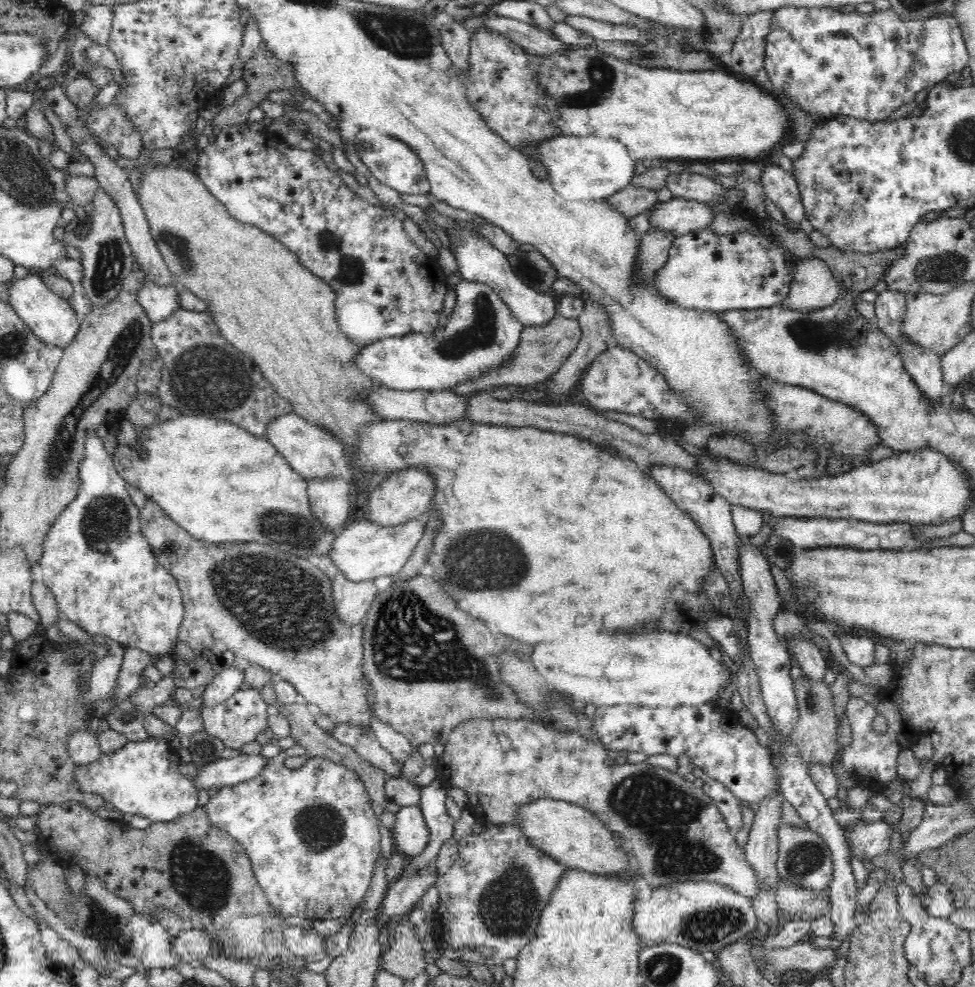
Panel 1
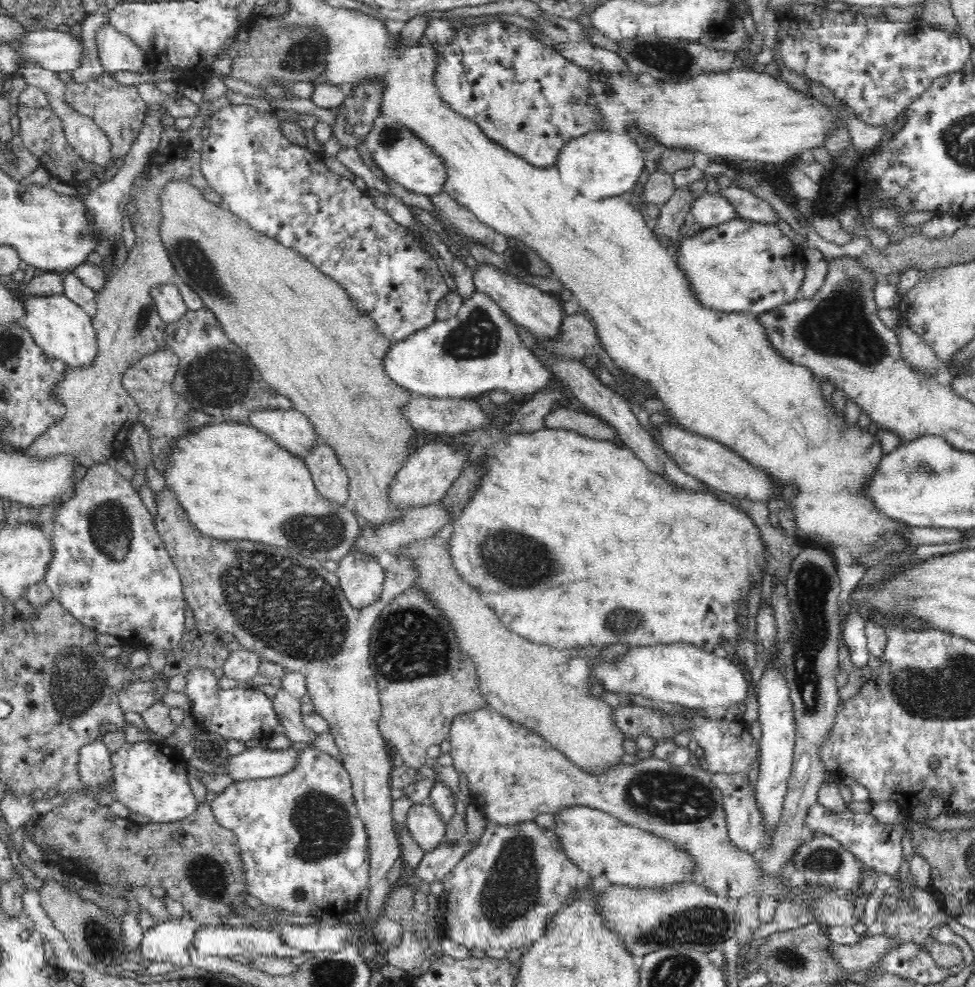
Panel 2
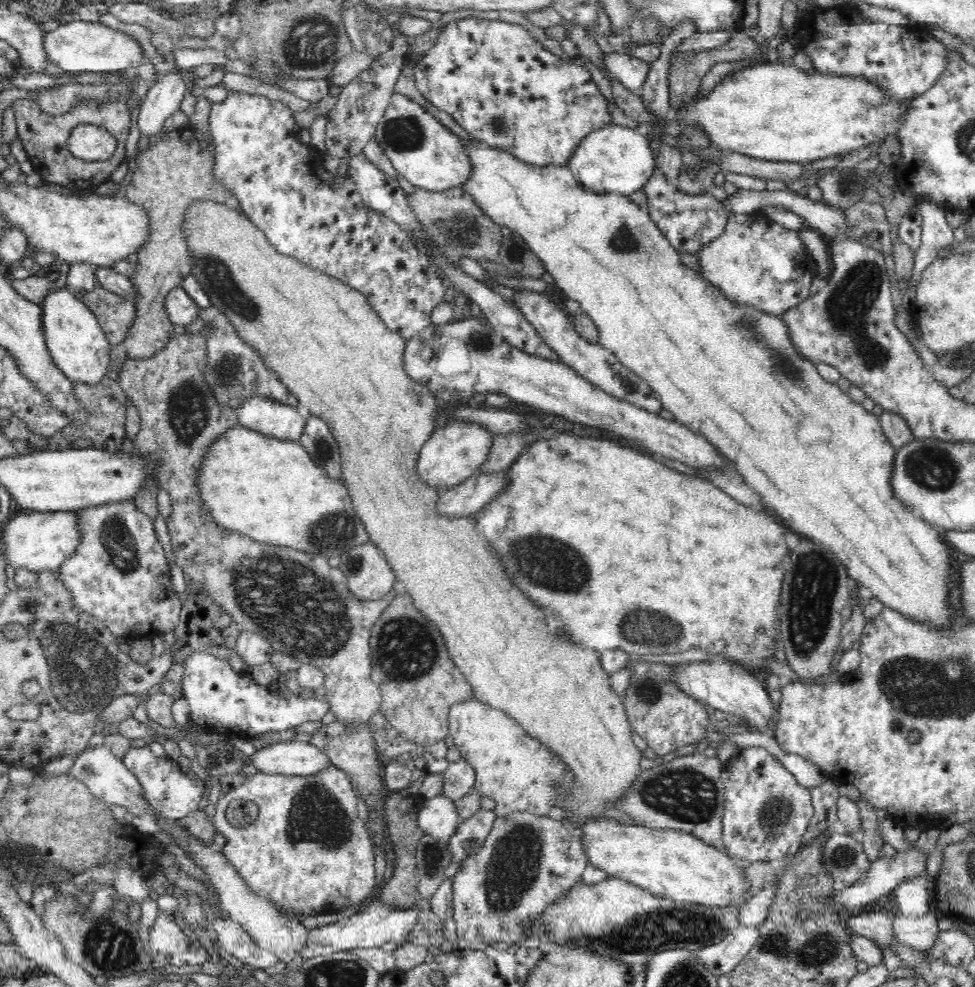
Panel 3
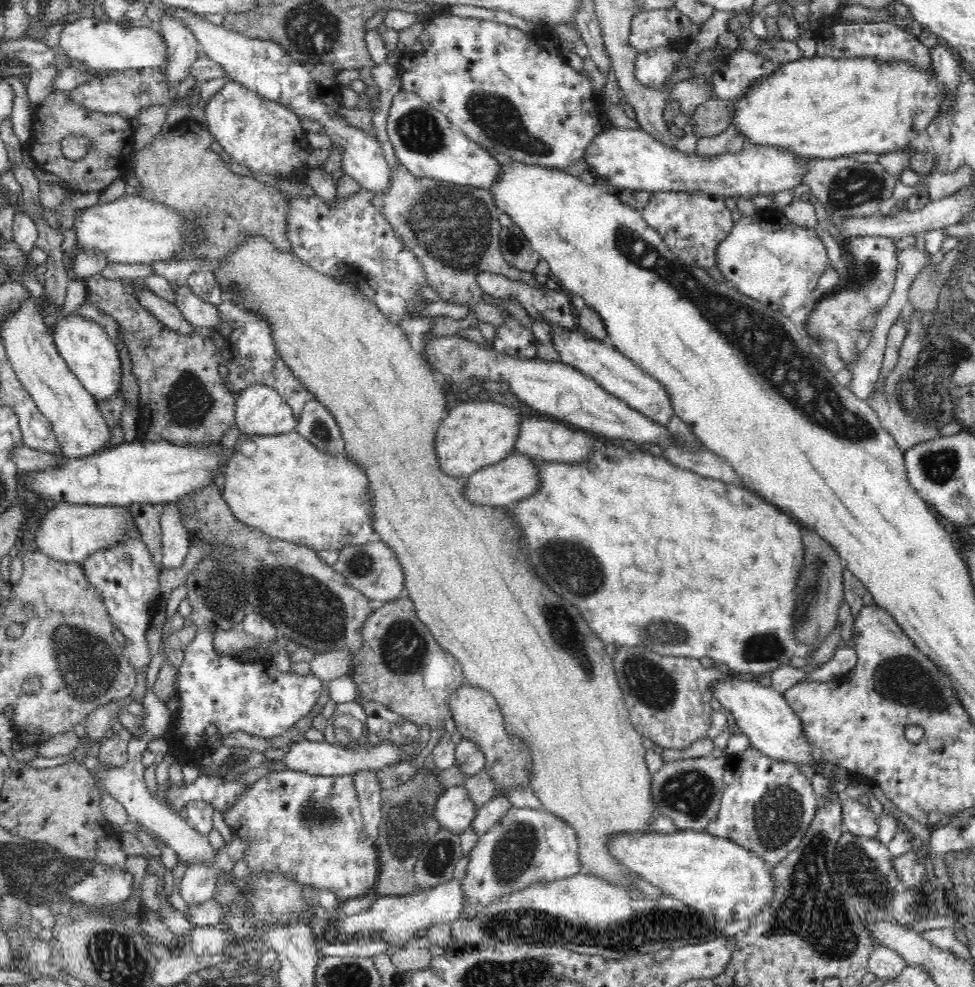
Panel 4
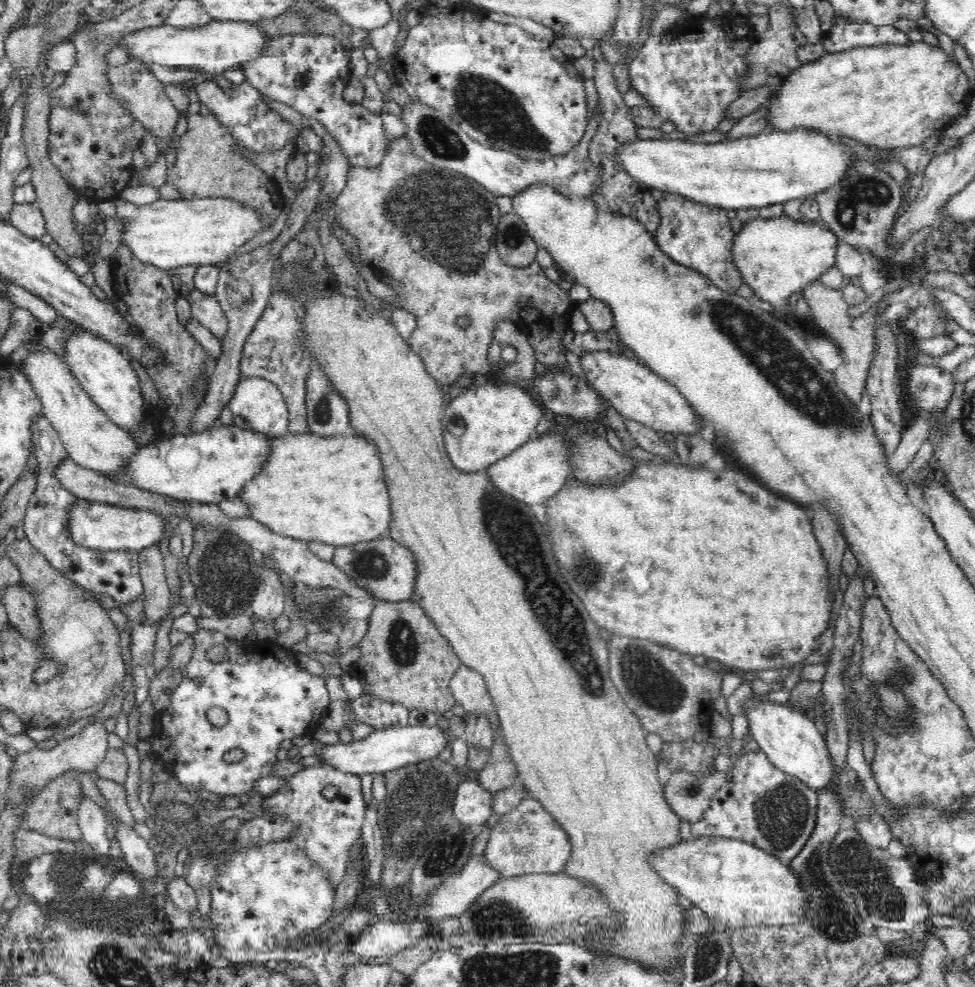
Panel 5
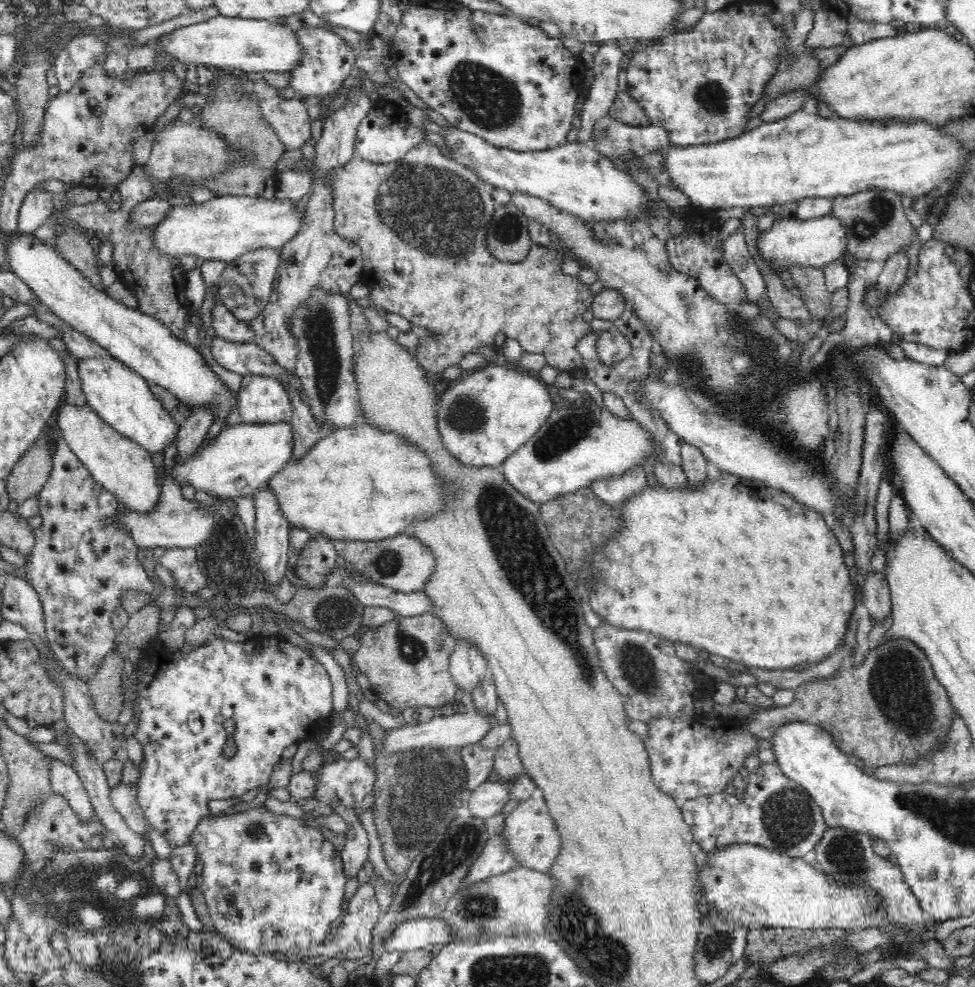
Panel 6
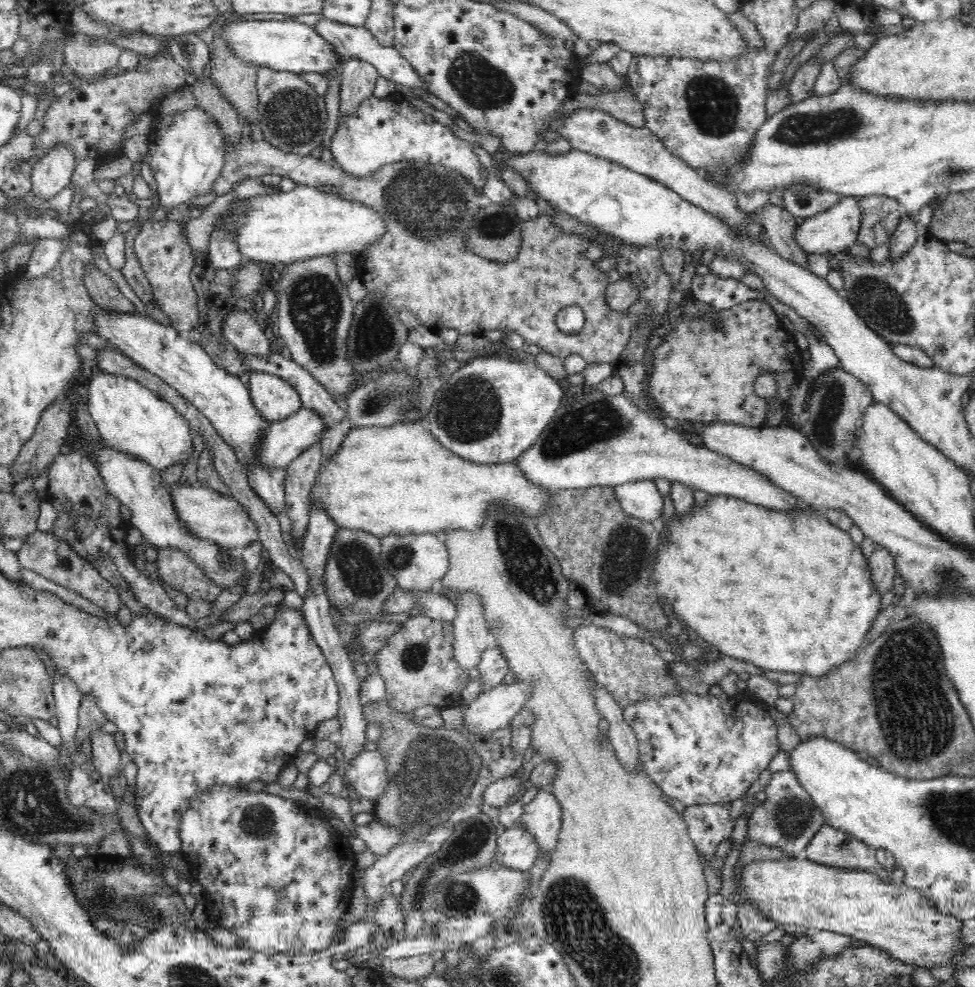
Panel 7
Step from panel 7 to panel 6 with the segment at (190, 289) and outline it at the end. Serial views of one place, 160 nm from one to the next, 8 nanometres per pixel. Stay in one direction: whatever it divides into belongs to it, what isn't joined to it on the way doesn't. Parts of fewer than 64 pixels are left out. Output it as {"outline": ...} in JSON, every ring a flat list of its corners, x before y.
{"outline":[[135,165,128,178,118,186,122,194,120,208,116,211,106,208,102,200,88,202,88,204,72,205,65,210,65,218,74,220,87,232,94,232,104,236,104,240,111,244,113,260,119,268,117,281,132,292,138,301,137,309,141,314,153,316,167,328,178,340,188,343,185,334,185,319,192,316,190,302,186,300,186,272,181,262,175,258,167,258,154,246,152,227,132,229,128,218,130,210,138,206,142,200,151,198,150,189,154,186,153,178,145,170,144,165]]}

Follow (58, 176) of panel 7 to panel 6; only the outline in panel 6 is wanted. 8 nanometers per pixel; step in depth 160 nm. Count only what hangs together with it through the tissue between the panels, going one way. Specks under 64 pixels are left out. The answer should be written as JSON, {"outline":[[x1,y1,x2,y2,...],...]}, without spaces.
{"outline":[[32,189,24,198,18,212,18,231,33,234,50,215,54,204,53,192,46,189]]}

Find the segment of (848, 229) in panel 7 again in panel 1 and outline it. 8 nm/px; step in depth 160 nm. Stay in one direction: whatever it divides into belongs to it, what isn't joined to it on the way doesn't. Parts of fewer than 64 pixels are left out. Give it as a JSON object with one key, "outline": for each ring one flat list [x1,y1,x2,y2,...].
{"outline":[[698,229,673,240,667,262,648,280,648,284,666,301,682,308,718,314,725,310,754,310,780,305,788,297,794,276,795,272,784,263,783,250,764,237,748,231,737,235,716,235,708,229]]}

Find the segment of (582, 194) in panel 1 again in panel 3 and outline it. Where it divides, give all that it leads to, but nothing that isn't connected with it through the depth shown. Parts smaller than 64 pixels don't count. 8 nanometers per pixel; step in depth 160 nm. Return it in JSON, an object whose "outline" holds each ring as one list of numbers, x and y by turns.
{"outline":[[615,124,587,134,574,148,566,166,588,193,620,193,627,196,642,189,656,168,646,132]]}

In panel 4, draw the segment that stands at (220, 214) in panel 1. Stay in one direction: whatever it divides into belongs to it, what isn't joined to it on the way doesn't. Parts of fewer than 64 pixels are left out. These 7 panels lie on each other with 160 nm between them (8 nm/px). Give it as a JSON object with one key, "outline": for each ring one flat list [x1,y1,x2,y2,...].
{"outline":[[255,232,246,234,238,246,234,246,228,255,218,260,220,265,212,272,223,293,222,299,230,301,245,312,254,314,259,320,264,320,269,325,278,357,288,365,288,369,305,387,305,390,311,395,311,399,321,402,332,413,332,417,340,427,342,439,344,439,344,453,358,467,364,469,364,473,368,477,368,493,370,493,370,505,372,505,370,519,372,519,373,530,377,535,377,540,386,543,386,546,394,551,396,559,400,561,400,567,404,573,405,594,414,601,418,618,432,630,432,634,436,636,440,646,446,652,456,656,456,660,462,665,464,684,492,694,502,709,506,729,510,736,518,736,520,741,524,741,530,747,532,761,534,761,533,793,542,803,543,810,553,813,576,831,582,872,598,876,614,885,632,887,633,885,628,882,628,876,626,876,631,871,621,866,606,851,606,840,614,832,636,832,636,830,650,832,648,824,654,820,656,813,653,794,650,791,651,776,645,762,647,750,642,745,643,736,632,726,623,690,619,687,615,666,612,666,613,658,606,654,606,650,604,650,606,644,602,640,598,640,596,634,586,626,582,614,570,602,566,602,564,598,558,598,558,594,554,594,550,588,546,588,540,582,540,578,534,574,534,570,528,566,528,560,524,558,524,554,520,554,520,542,518,542,520,532,516,528,516,523,510,521,508,509,474,505,466,501,462,495,466,478,446,475,438,467,436,453,434,453,434,438,438,426,446,416,446,396,443,394,442,385,430,369,430,365,426,363,426,359,417,349,416,342,411,341,399,326,395,326,384,314,381,314,378,307,366,299,362,292,350,288,344,283,338,283,327,274,313,270,290,251,276,249,276,246]]}

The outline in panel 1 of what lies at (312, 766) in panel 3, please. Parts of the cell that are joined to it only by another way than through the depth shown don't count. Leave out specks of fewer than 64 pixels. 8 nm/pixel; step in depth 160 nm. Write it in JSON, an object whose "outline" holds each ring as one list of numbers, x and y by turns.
{"outline":[[243,754,238,758,216,760,198,769,197,776,192,779,194,787,200,790,210,788,222,789,247,782,258,777,265,768,267,760,264,756]]}

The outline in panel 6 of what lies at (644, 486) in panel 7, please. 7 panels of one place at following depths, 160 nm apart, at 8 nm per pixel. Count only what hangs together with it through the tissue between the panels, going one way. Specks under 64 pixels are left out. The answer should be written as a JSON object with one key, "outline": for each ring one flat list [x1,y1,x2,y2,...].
{"outline":[[635,465,620,477,600,478,598,481,590,482,588,487,600,500,611,507,616,507,632,494,640,492,646,484,648,482,642,465]]}

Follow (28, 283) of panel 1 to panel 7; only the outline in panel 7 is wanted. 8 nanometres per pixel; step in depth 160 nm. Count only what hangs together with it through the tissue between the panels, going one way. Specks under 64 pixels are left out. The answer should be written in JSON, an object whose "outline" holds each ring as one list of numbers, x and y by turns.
{"outline":[[93,372,89,381,89,412,101,434,111,448,133,454,155,470,166,470,174,462,188,462,192,454,192,434,186,418,168,402,159,398,137,380,122,374]]}

